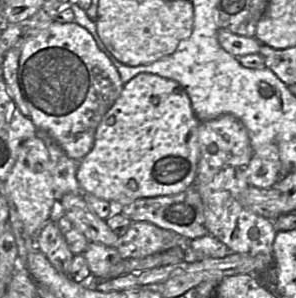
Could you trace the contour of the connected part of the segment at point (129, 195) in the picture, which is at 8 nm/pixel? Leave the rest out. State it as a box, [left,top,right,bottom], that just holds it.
[77,72,200,204]

